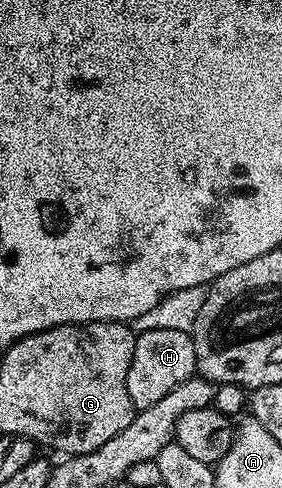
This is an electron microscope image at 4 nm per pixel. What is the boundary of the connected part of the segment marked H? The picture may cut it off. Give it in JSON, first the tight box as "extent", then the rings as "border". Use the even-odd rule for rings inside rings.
{"extent":[126,329,196,411],"border":[[[178,329],[141,330],[136,336],[130,373],[126,373],[126,393],[130,393],[130,401],[137,411],[145,411],[150,409],[150,405],[158,405],[166,393],[174,393],[178,385],[196,374],[194,341],[189,332]]]}

